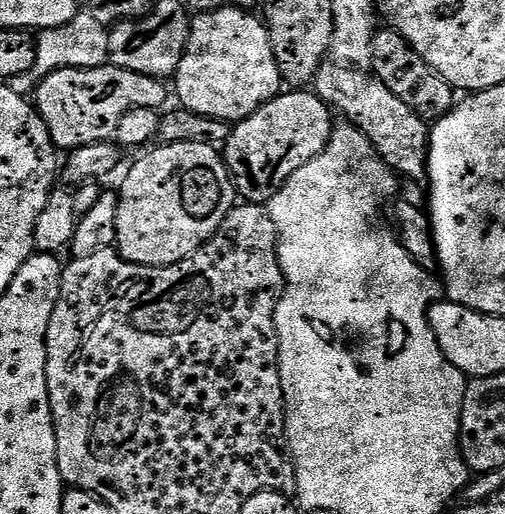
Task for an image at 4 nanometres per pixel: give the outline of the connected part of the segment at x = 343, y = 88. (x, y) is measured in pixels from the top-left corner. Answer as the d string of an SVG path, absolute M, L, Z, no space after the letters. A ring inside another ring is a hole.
M344 63L337 66L336 73L321 71L316 74L316 96L328 102L333 110L341 109L352 120L349 122L361 129L393 173L401 178L423 182L428 175L429 122L406 107L406 103L402 103L402 99L398 99L398 95L394 95L394 91L390 91L390 87L371 72L363 73L363 68L349 67Z

